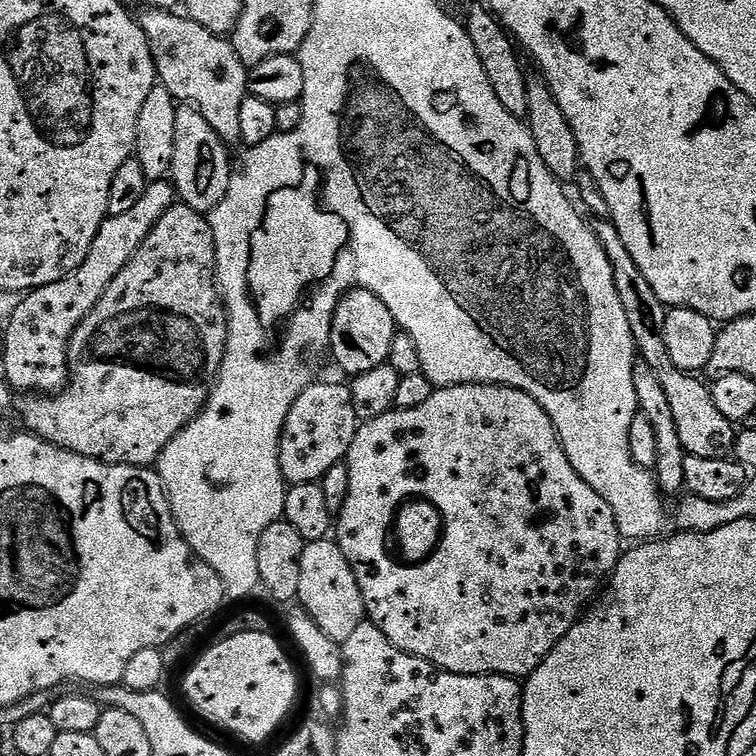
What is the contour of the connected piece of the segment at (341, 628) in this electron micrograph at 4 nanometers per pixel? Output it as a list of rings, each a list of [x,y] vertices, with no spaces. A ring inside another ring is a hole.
[[[335,539],[309,540],[302,550],[302,578],[298,582],[298,604],[307,612],[314,622],[330,639],[342,642],[358,630],[358,626],[365,623],[364,599],[362,590],[358,590],[358,582],[354,578],[354,570],[342,554],[340,545]]]

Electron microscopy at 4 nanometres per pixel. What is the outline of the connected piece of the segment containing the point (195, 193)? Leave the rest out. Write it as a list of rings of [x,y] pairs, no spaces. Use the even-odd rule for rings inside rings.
[[[180,104],[174,118],[174,162],[170,173],[171,183],[176,195],[183,203],[188,204],[196,212],[210,213],[226,198],[226,190],[232,184],[234,164],[228,157],[229,145],[225,144],[218,134],[214,134],[214,126],[198,114],[196,108],[188,104]]]

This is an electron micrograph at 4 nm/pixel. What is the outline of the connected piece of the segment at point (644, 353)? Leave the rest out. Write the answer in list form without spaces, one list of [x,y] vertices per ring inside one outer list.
[[[596,218],[591,221],[592,232],[598,238],[602,250],[606,250],[606,258],[610,258],[610,266],[614,270],[614,284],[618,286],[618,296],[622,298],[622,310],[626,310],[626,322],[630,322],[630,334],[634,334],[634,342],[638,349],[639,359],[645,360],[658,374],[658,382],[662,382],[662,390],[666,390],[666,398],[670,402],[670,411],[674,414],[674,422],[678,425],[678,439],[682,442],[685,453],[698,458],[725,458],[735,449],[737,429],[733,421],[728,420],[714,406],[711,387],[703,384],[695,375],[678,370],[674,362],[670,362],[670,354],[666,354],[666,314],[668,308],[658,294],[646,282],[642,270],[634,263],[630,250],[622,242],[618,230],[611,219]]]

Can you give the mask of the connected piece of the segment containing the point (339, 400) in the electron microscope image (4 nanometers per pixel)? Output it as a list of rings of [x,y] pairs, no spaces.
[[[347,383],[309,384],[302,394],[298,394],[298,402],[290,406],[286,426],[280,435],[280,469],[285,481],[289,485],[319,482],[330,466],[341,463],[347,457],[357,427],[352,389]]]

